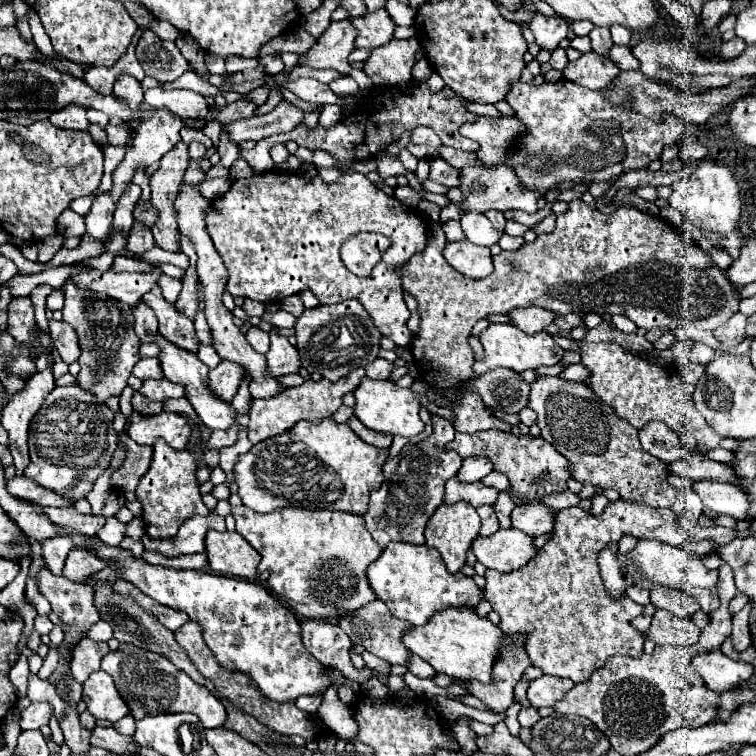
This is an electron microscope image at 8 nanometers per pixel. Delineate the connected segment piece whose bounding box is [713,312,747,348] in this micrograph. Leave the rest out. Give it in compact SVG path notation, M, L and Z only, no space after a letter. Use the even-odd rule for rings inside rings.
M737 312L737 314L729 320L729 324L717 328L717 330L713 332L713 336L715 336L721 344L733 348L733 346L737 346L737 344L745 338L745 326L747 326L747 318Z

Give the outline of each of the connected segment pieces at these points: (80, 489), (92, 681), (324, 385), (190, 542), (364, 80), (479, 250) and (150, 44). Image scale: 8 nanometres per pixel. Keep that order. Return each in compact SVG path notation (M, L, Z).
M55 386L47 394L37 416L33 416L31 428L29 428L31 462L25 468L25 476L35 484L55 494L67 496L71 500L85 498L93 490L95 480L109 468L113 452L117 448L117 432L113 430L113 412L105 404L97 404L91 398L93 396L89 396L89 392L81 392L81 388L77 386Z
M103 670L93 672L83 684L83 702L87 704L87 712L91 712L95 718L117 722L129 714L127 704L121 700L113 684L113 678Z
M357 368L353 372L347 374L347 378L341 378L339 382L331 382L327 378L319 380L319 382L313 382L313 380L305 380L301 386L295 386L295 388L289 388L289 392L281 392L281 396L273 396L273 398L261 398L261 400L255 400L251 410L249 410L249 426L247 426L247 434L249 434L249 440L251 444L257 444L265 438L271 438L271 436L277 436L285 430L289 430L297 420L321 420L321 418L327 418L331 416L343 402L343 394L345 392L351 392L361 376L365 376L365 368Z
M195 514L189 520L185 520L185 524L179 528L175 538L157 540L157 538L143 534L141 542L143 542L145 550L153 550L153 552L167 556L167 558L175 558L175 556L183 556L183 554L195 554L195 552L205 550L205 532L209 528L213 528L209 522L209 516Z
M347 18L341 22L331 22L325 36L321 36L317 44L299 58L299 66L335 68L341 74L352 76L361 90L369 91L373 86L372 80L362 70L354 69L347 62L347 56L353 50L355 34L357 32L353 32Z
M467 238L459 242L447 242L443 256L459 274L469 280L481 280L493 272L489 248L477 246Z
M145 30L135 46L135 54L145 74L159 82L173 82L185 70L189 70L189 62L179 52L175 42L161 40L153 30Z

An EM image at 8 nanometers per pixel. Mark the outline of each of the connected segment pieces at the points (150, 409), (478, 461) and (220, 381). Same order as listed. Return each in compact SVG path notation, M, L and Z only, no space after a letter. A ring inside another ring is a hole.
M135 392L133 394L133 408L137 408L137 412L145 412L145 414L153 414L153 412L161 412L161 402L151 402L145 398L145 394Z
M465 458L463 466L457 472L457 480L461 482L477 482L483 476L487 476L493 470L493 466L489 464L489 460L485 458Z
M221 362L217 368L209 370L209 380L207 380L207 388L223 402L231 402L239 382L243 376L243 368L239 364L233 362Z

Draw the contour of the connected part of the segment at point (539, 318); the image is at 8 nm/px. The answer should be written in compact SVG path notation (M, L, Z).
M539 306L515 308L515 310L507 312L505 316L511 320L511 324L513 324L515 328L519 328L519 330L523 330L523 332L527 332L527 334L545 330L545 328L553 322L553 318L555 318L553 312L549 312L549 310L545 310L545 308L539 308Z

